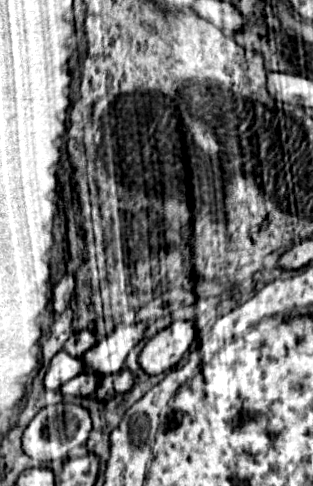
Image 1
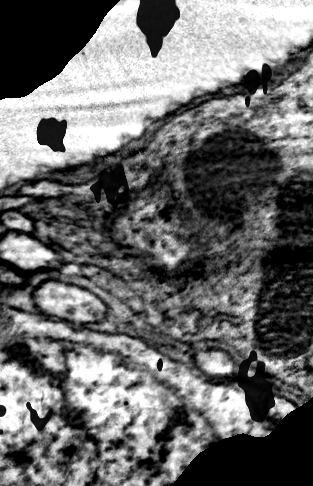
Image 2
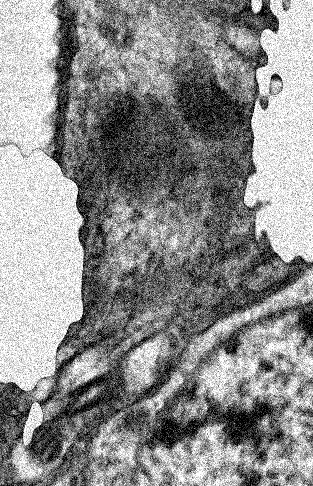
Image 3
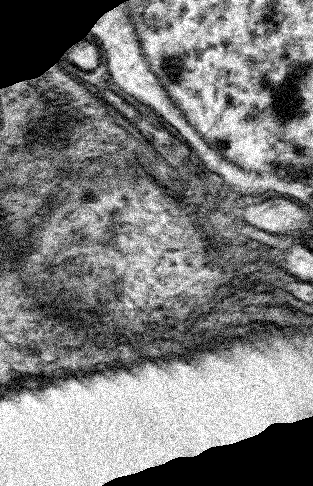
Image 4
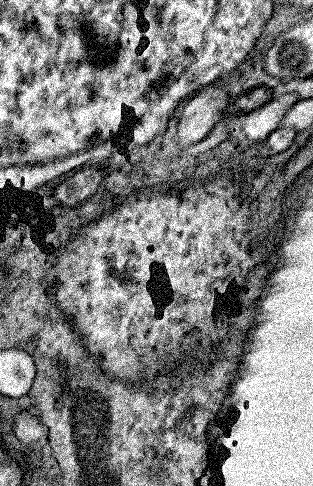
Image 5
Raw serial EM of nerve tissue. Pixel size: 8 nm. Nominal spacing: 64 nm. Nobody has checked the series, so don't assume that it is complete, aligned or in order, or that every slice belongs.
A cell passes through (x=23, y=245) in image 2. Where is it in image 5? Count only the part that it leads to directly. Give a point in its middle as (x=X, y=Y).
(x=256, y=126)

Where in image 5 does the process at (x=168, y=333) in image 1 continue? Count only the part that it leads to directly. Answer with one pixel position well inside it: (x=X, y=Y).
(x=198, y=117)

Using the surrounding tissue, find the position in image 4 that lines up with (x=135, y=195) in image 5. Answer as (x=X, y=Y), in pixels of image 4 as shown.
(x=193, y=211)

